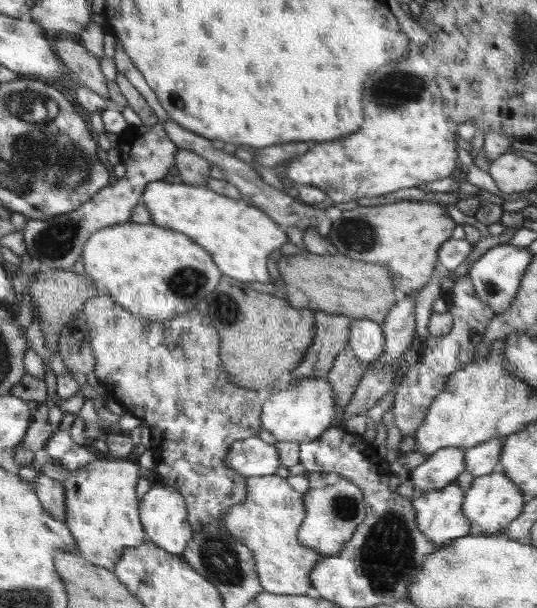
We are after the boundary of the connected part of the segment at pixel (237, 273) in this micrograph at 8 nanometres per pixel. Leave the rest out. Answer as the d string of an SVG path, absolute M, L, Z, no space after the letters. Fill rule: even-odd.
M163 180L150 182L141 203L151 214L151 224L191 236L195 243L210 252L224 276L241 282L269 283L267 257L289 241L287 234L264 211L241 199L235 201L219 195L207 186L178 180L172 183Z

